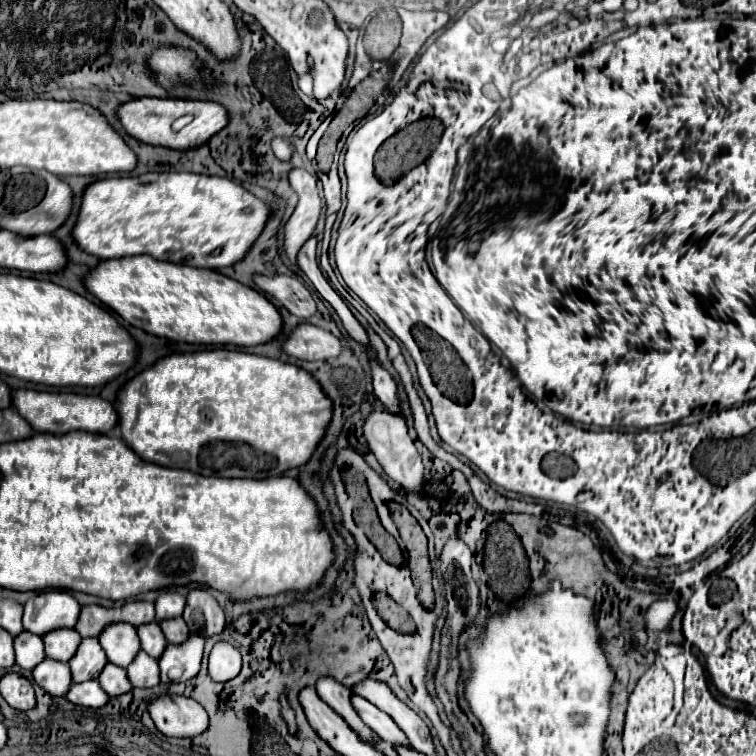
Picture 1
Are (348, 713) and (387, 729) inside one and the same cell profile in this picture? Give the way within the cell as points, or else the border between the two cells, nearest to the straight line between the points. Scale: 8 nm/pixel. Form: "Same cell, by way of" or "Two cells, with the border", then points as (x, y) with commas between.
Two cells, with the border (352, 693), (350, 703), (354, 705), (355, 712), (358, 712), (359, 718), (375, 732), (378, 740)

